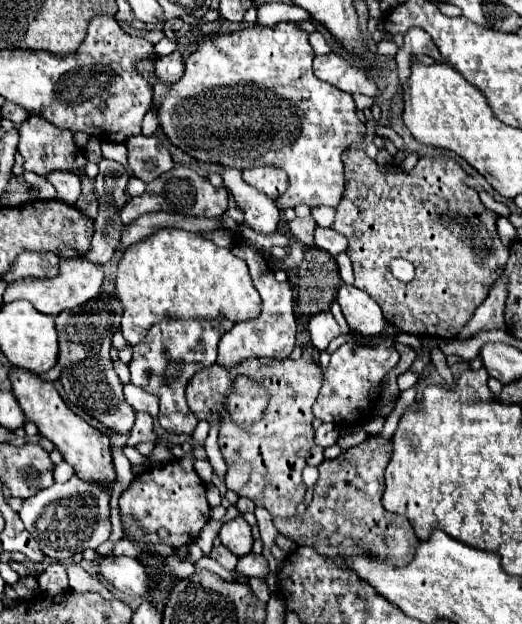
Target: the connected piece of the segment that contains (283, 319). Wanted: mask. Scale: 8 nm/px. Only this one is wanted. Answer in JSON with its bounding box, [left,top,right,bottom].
[217,243,297,369]

